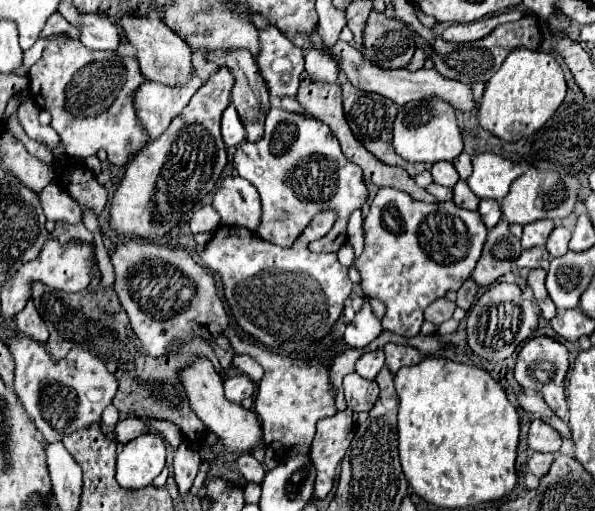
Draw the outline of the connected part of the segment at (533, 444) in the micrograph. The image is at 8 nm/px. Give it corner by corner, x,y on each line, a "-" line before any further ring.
534,420
530,424
528,434
528,448
534,452
558,452
562,444
560,434
542,420

